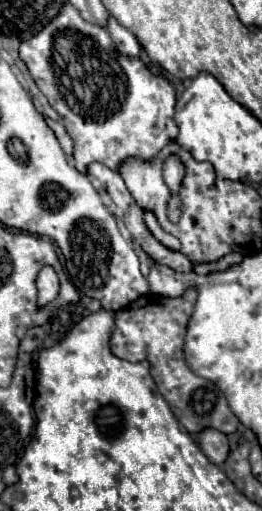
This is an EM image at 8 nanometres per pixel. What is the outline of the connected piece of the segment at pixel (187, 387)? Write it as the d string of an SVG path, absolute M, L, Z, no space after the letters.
M189 288L179 298L139 298L115 316L115 332L111 336L111 352L123 360L149 360L151 374L159 394L171 406L179 424L189 432L197 434L203 428L215 428L231 434L237 430L239 420L227 404L223 392L207 378L191 372L183 358L183 336L197 300L195 288Z

